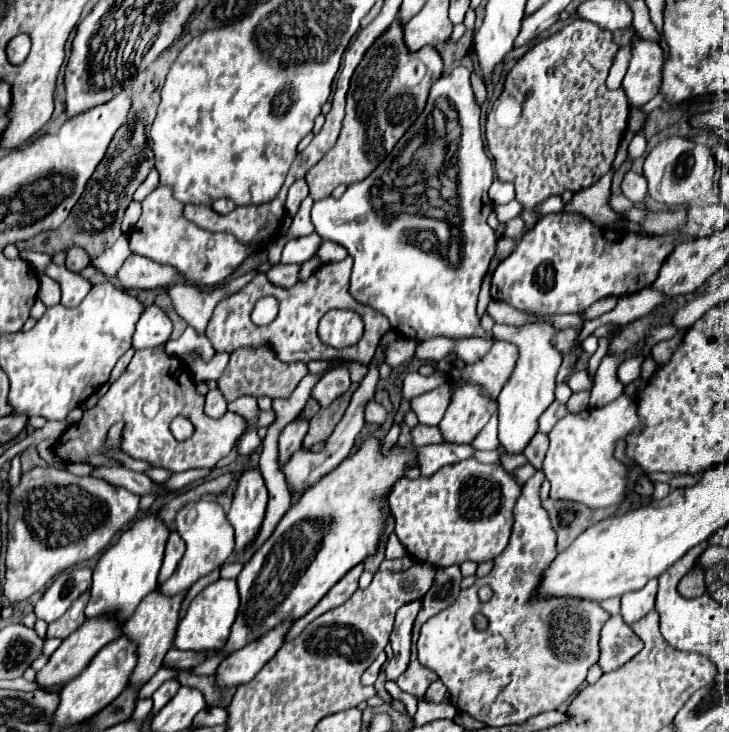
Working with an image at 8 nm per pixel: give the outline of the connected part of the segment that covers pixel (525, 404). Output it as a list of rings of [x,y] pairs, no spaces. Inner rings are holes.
[[[545,322],[545,324],[527,324],[521,328],[515,326],[493,326],[493,336],[501,338],[505,342],[511,342],[519,348],[519,360],[517,366],[509,378],[509,382],[503,386],[499,394],[499,446],[507,454],[521,454],[529,440],[537,434],[537,420],[545,412],[545,408],[553,402],[555,392],[555,376],[561,364],[561,354],[551,346],[551,338],[557,330]]]

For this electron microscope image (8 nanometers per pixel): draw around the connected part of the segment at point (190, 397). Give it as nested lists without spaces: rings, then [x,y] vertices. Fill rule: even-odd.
[[[159,346],[154,350],[137,350],[135,352],[127,370],[115,382],[111,382],[107,394],[93,408],[85,410],[83,418],[77,424],[69,426],[61,434],[61,438],[55,442],[57,460],[77,462],[79,458],[85,458],[85,456],[91,456],[91,454],[101,454],[107,430],[115,422],[125,422],[125,432],[123,432],[123,452],[125,454],[129,454],[135,460],[145,460],[155,468],[165,468],[171,474],[179,474],[179,472],[185,472],[185,470],[191,470],[191,468],[209,468],[211,470],[211,468],[217,466],[217,462],[221,458],[225,458],[231,452],[237,438],[247,430],[247,426],[249,426],[247,420],[243,420],[235,412],[225,412],[223,418],[217,418],[217,420],[205,416],[205,412],[203,412],[205,398],[195,392],[195,384],[191,380],[191,374],[187,370],[187,366],[183,364],[183,360],[179,360],[175,356],[167,356],[164,346]],[[180,374],[185,376],[185,386],[179,386],[178,377]],[[175,416],[185,416],[195,426],[193,436],[185,442],[177,442],[173,438],[173,434],[169,432],[169,424]]]

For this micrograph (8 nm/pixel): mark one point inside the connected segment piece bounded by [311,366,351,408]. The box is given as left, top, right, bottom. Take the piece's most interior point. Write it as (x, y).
(337, 381)

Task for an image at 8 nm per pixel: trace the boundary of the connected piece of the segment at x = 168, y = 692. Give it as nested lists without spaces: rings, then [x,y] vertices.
[[[167,680],[165,684],[161,684],[161,688],[151,696],[153,698],[153,716],[177,694],[177,690],[179,690],[179,684],[175,682],[175,680]]]

